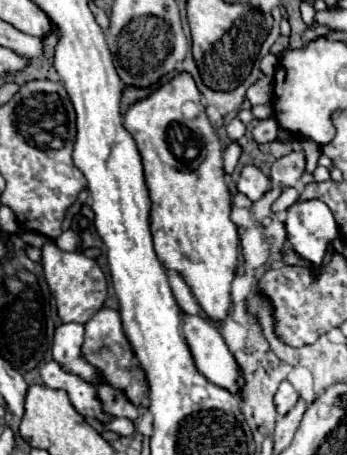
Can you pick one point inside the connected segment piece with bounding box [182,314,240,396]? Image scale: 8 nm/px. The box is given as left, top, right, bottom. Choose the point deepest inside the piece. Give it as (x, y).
(211, 356)

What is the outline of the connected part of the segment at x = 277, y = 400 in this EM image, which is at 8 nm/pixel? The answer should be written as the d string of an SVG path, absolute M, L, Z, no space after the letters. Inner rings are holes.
M284 380L274 396L274 404L276 404L278 414L286 414L296 402L298 402L298 392L292 388L292 384L288 380Z

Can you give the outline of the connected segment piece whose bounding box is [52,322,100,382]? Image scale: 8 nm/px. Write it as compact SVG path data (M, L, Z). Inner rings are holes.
M76 322L62 324L56 328L52 354L54 354L54 360L58 364L62 364L68 372L82 376L84 380L96 382L100 378L98 370L80 358L82 356L82 352L80 352L82 340L84 340L84 326L82 324L76 324Z

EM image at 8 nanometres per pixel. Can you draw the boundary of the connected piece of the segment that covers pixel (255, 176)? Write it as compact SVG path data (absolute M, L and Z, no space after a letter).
M246 166L240 174L238 180L238 192L246 194L252 202L260 200L264 194L268 194L272 190L270 180L256 168L256 166Z

